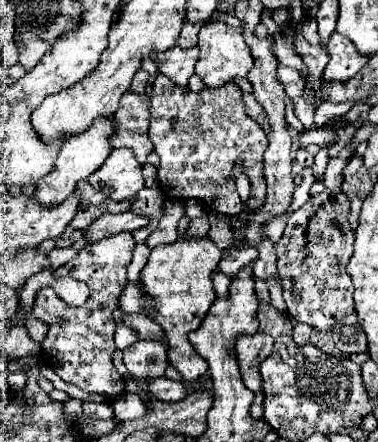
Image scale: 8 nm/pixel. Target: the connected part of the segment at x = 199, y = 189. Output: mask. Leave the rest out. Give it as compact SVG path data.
M158 75L154 81L154 91L150 97L152 109L150 109L150 139L154 143L154 153L160 157L158 165L158 181L160 189L164 191L166 197L170 199L200 199L204 201L210 209L234 217L238 211L242 211L242 201L236 193L234 179L232 179L232 167L238 159L244 159L246 175L252 181L252 194L250 201L250 211L262 207L266 201L266 183L264 183L264 173L262 173L262 153L268 147L266 135L262 127L248 117L242 101L242 91L240 87L230 81L218 89L208 89L204 87L200 93L190 91L188 87L178 87L176 83L170 83L166 75Z

